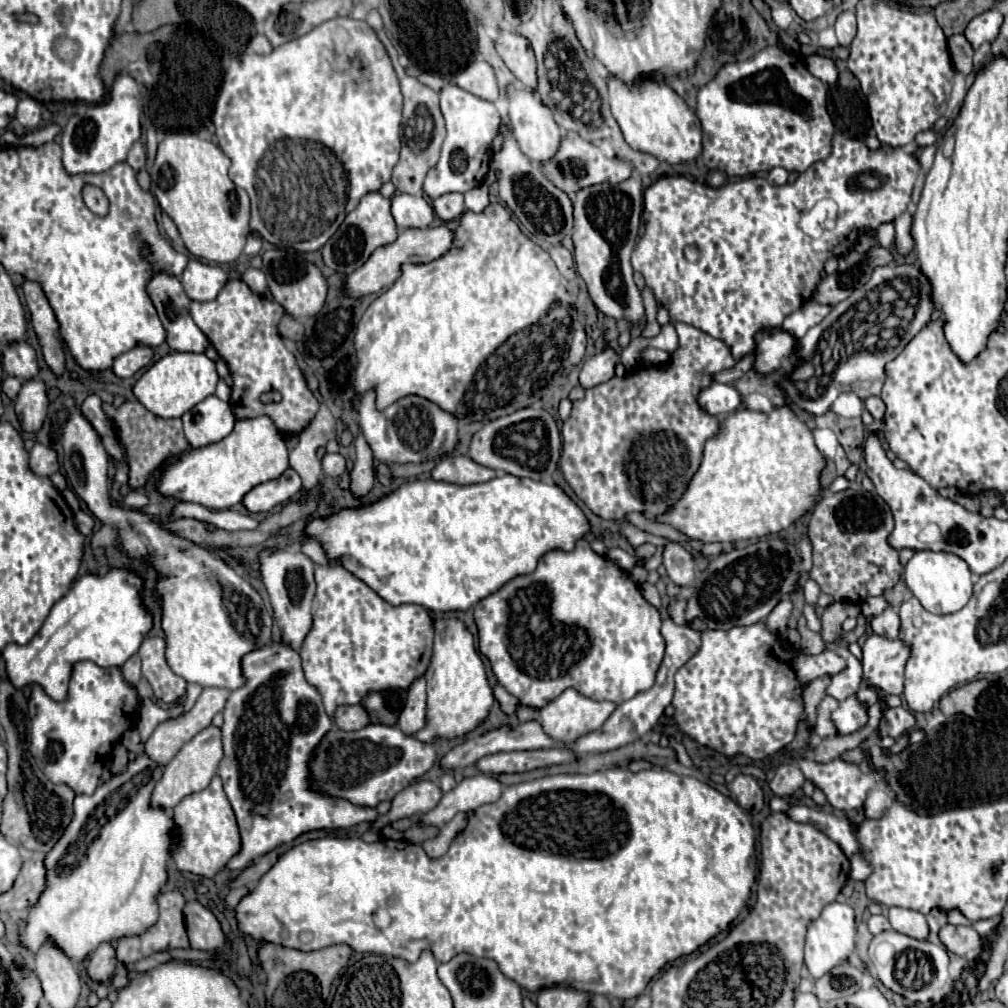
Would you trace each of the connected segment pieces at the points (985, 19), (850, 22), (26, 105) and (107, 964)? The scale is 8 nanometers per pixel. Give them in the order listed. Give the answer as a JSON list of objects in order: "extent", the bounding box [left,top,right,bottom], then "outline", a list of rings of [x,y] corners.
[{"extent":[965,7,1003,51],"outline":[[[993,7],[969,21],[965,29],[965,37],[971,43],[971,47],[977,51],[983,43],[993,43],[997,39],[1001,23],[1003,23],[1003,15]]]},{"extent":[835,11,857,47],"outline":[[[843,11],[843,13],[837,17],[835,33],[837,33],[839,45],[843,45],[843,47],[849,47],[849,45],[851,45],[851,41],[853,41],[855,35],[857,35],[857,23],[855,23],[855,13],[853,13],[853,11]]]},{"extent":[17,97,41,129],"outline":[[[29,97],[19,99],[17,105],[17,121],[25,127],[25,129],[37,129],[41,123],[41,105]]]},{"extent":[87,943,117,983],"outline":[[[101,943],[87,963],[89,977],[101,983],[107,983],[113,977],[115,967],[117,967],[117,959],[115,959],[115,949],[111,943]]]}]

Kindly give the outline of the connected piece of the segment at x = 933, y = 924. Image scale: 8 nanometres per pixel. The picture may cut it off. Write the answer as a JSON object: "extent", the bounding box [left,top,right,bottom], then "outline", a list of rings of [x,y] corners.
{"extent":[927,909,947,934],"outline":[[[932,909],[927,915],[929,930],[932,933],[938,934],[941,928],[947,923],[946,912],[940,909]]]}

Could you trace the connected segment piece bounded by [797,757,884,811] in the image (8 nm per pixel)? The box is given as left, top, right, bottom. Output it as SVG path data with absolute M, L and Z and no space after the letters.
M799 757L797 759L799 769L803 771L806 779L809 779L816 787L823 789L825 795L829 797L829 803L835 809L843 809L843 811L851 811L851 809L859 809L865 801L865 795L869 789L876 785L884 786L882 783L883 770L875 771L870 774L864 774L859 771L859 767L851 761L845 761L841 757L833 759L831 763L815 763L811 757Z

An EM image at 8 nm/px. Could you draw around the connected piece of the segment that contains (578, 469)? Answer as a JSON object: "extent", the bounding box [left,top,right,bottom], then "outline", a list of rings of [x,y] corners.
{"extent":[559,321,737,519],"outline":[[[681,321],[673,325],[679,335],[679,349],[673,353],[667,367],[641,367],[629,377],[613,377],[607,383],[595,385],[585,393],[585,399],[573,401],[571,417],[563,423],[563,451],[559,469],[575,495],[603,519],[623,519],[627,511],[659,515],[669,509],[673,501],[681,497],[685,485],[697,471],[705,441],[719,429],[717,417],[705,413],[697,405],[697,393],[701,387],[711,383],[713,373],[733,369],[737,359],[733,357],[729,345],[725,345],[721,339],[709,337],[707,333]]]}

